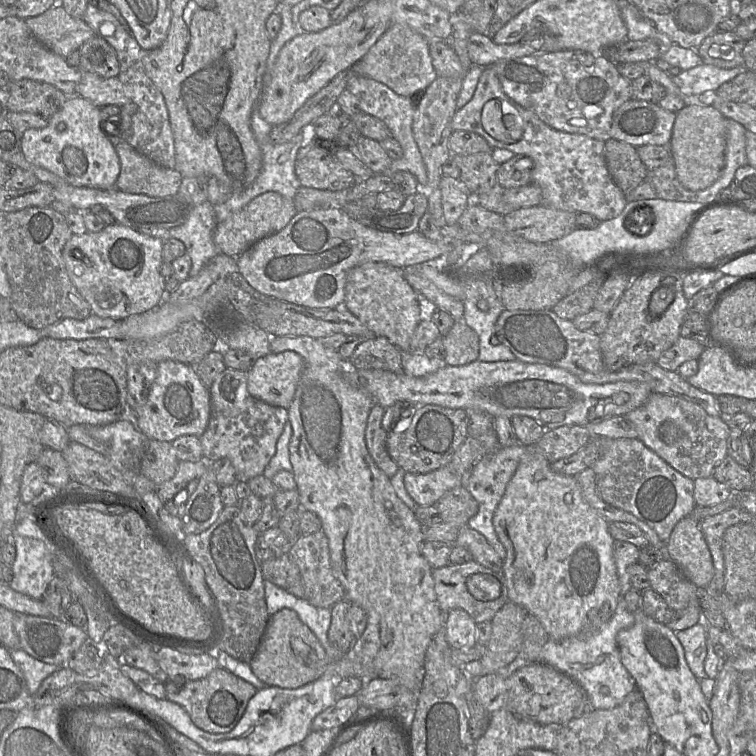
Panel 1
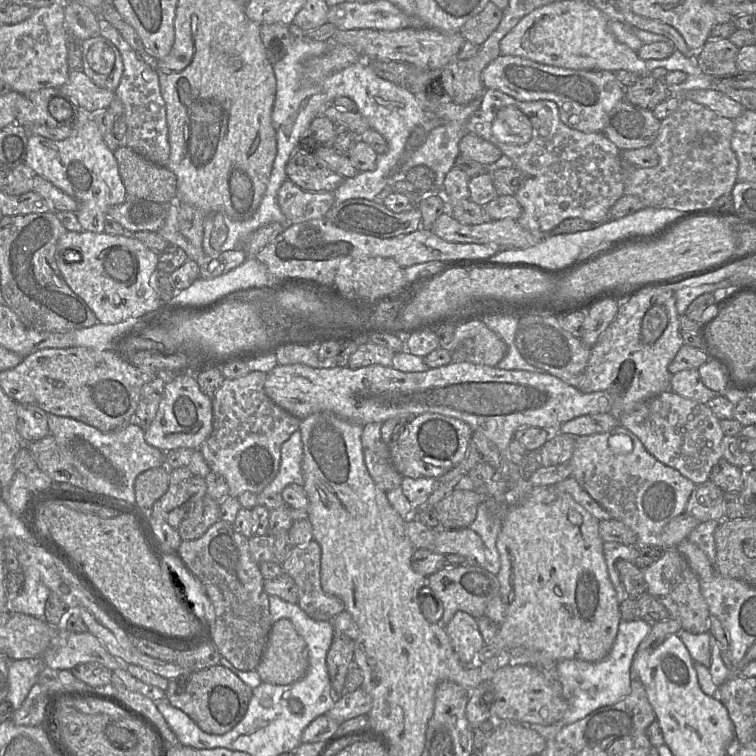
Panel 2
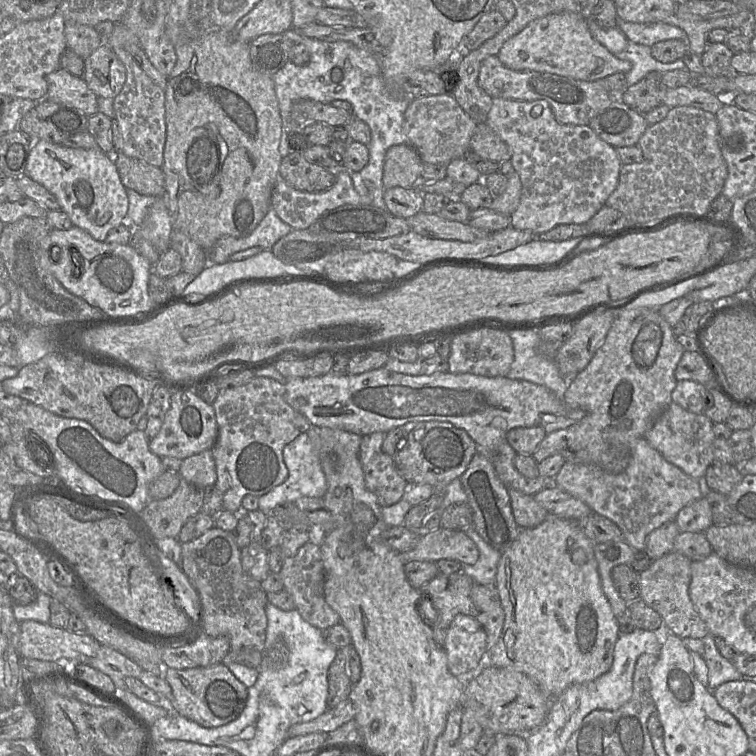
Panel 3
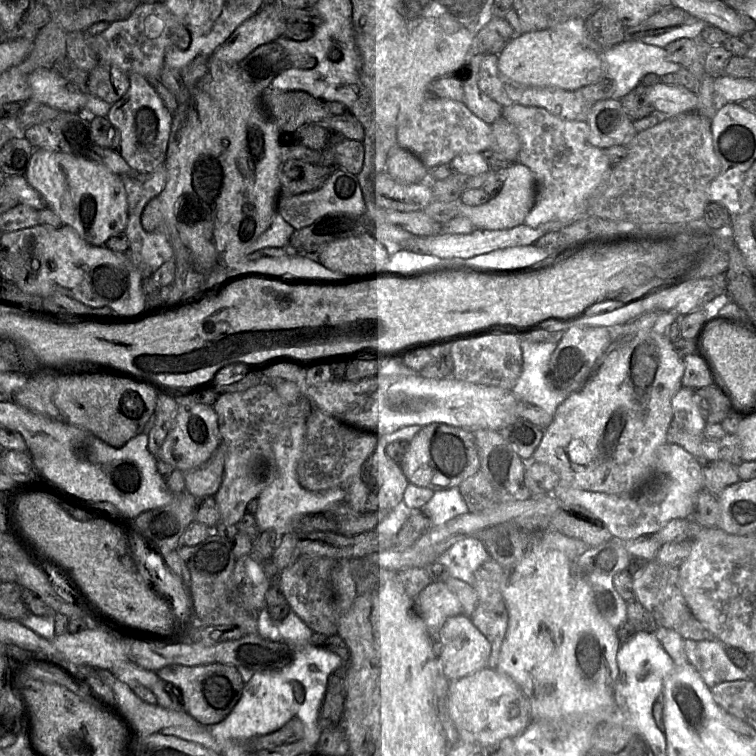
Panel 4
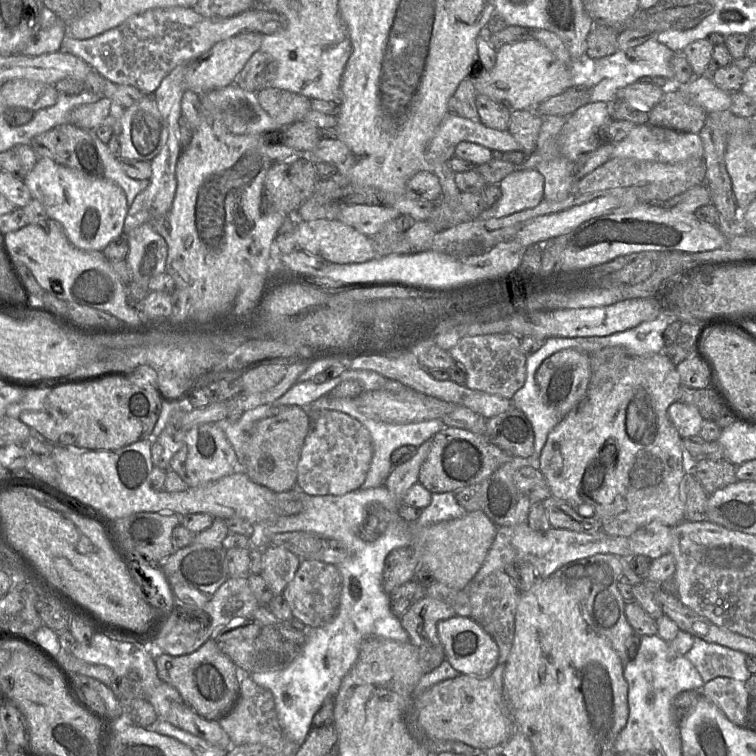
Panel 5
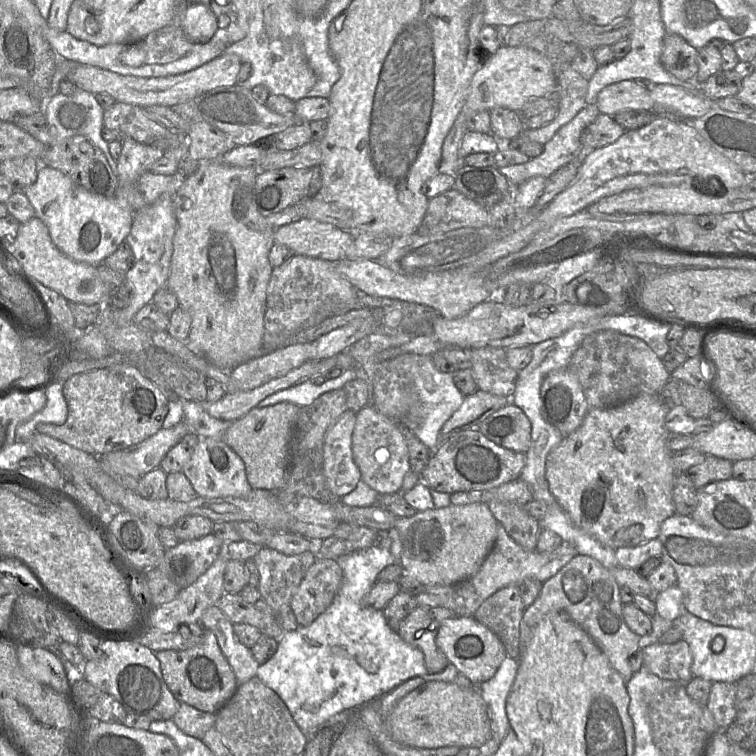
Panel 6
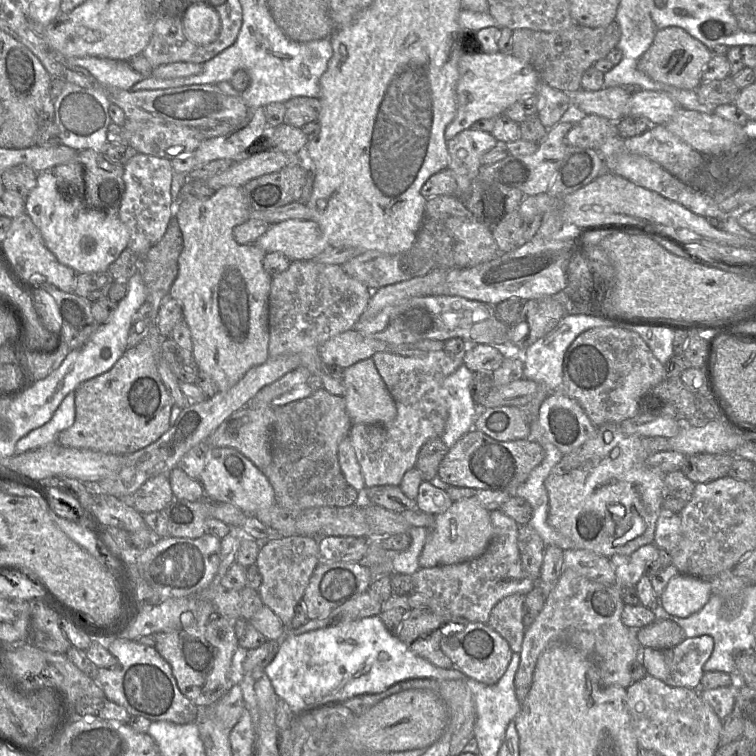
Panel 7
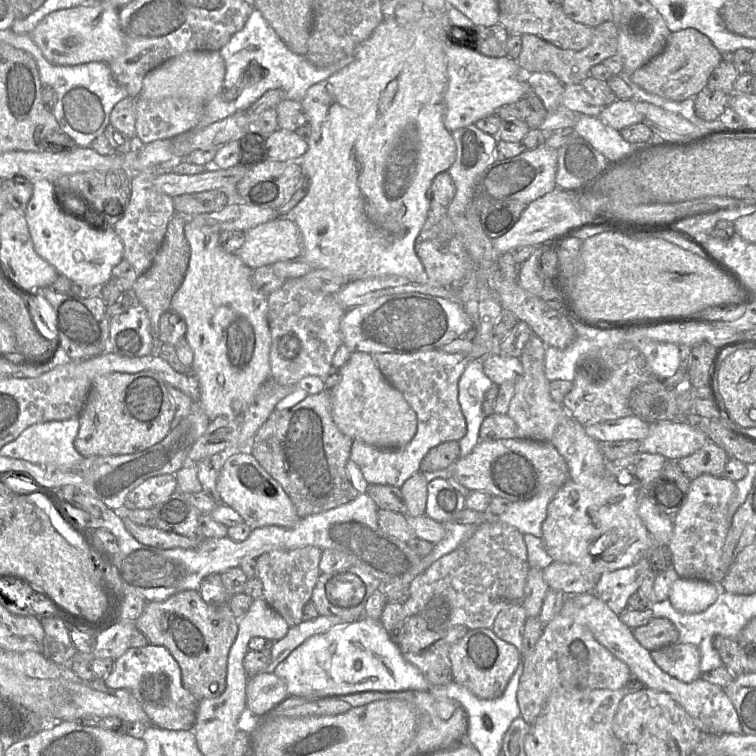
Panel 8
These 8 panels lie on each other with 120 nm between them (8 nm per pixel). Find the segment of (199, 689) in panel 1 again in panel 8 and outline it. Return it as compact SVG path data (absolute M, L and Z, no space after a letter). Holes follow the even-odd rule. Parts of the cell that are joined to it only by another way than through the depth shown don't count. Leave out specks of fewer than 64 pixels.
M184 590L173 594L163 601L147 602L135 625L155 646L165 647L180 666L183 686L198 700L216 698L226 687L228 654L238 632L238 620L228 604L208 604L195 590Z

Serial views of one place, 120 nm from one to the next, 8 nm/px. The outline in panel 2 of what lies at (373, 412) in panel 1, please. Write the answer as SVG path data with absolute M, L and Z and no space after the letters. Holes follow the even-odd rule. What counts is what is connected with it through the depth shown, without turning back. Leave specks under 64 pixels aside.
M374 422L363 426L361 435L364 462L375 484L389 492L402 484L403 476L395 469L388 445L381 438L382 423Z

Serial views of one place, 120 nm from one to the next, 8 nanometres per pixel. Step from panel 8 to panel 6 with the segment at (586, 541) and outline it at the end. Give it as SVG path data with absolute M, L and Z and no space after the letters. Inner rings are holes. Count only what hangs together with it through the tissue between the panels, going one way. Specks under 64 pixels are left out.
M639 394L618 406L589 409L581 425L564 436L546 457L549 490L575 526L612 549L646 543L660 534L661 525L675 514L673 503L676 471L666 438L665 417L670 409L660 394Z

